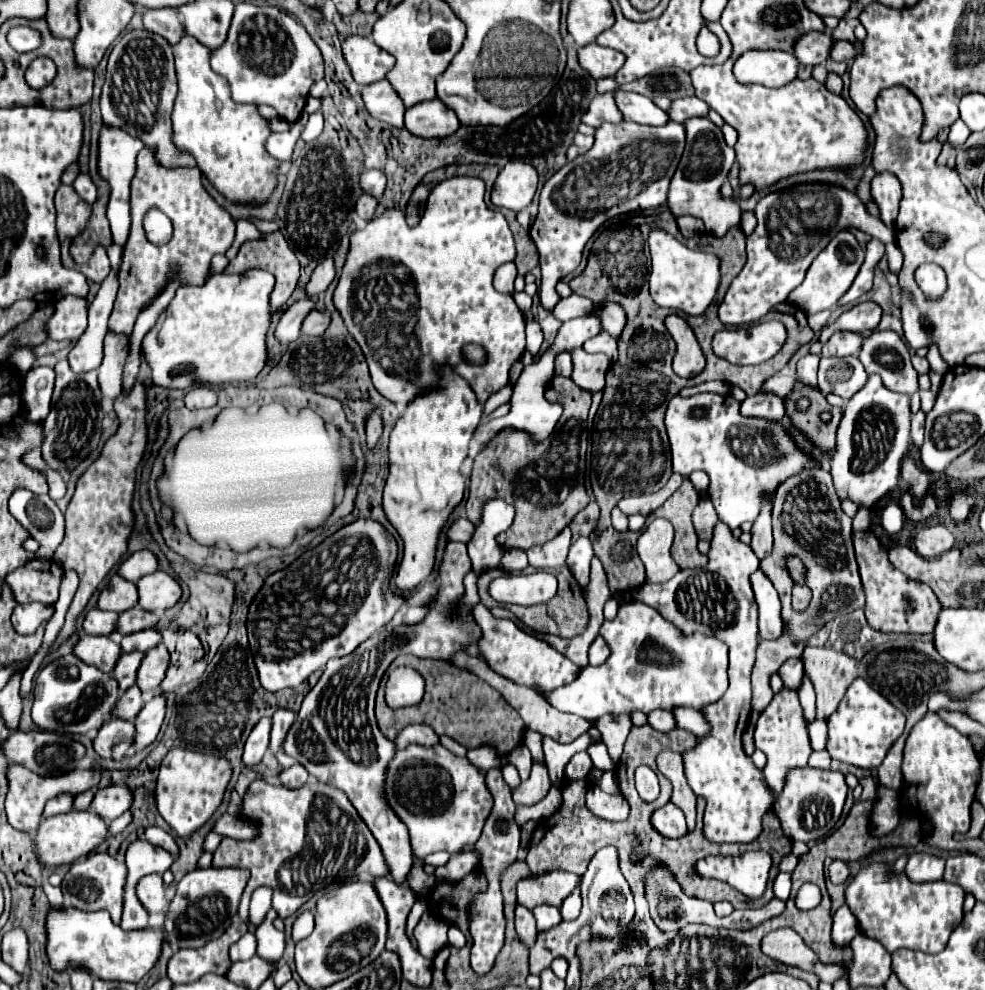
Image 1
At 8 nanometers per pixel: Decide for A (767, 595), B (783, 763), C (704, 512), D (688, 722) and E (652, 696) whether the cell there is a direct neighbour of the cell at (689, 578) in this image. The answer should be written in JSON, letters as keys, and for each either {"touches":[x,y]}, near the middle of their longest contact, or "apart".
{"A":{"touches":[756,602]},"B":{"touches":[767,784]},"C":{"touches":[712,529]},"D":{"touches":[709,725]},"E":{"touches":[691,634]}}

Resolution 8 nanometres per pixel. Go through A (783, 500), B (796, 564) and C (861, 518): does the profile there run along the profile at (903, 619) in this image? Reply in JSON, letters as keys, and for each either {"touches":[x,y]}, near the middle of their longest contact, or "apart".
{"A":{"touches":[858,570]},"B":"apart","C":{"touches":[861,530]}}

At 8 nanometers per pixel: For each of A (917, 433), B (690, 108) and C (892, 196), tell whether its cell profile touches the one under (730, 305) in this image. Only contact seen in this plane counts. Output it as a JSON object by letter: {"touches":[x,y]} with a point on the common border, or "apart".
{"A":"apart","B":"apart","C":{"touches":[884,223]}}

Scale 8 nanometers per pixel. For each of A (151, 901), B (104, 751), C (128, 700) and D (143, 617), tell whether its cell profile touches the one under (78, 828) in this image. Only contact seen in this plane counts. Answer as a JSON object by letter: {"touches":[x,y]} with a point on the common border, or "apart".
{"A":"apart","B":"apart","C":"apart","D":"apart"}

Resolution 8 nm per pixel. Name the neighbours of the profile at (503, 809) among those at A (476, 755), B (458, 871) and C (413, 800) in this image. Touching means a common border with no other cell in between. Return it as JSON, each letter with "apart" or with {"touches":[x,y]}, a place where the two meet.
{"A":{"touches":[491,767]},"B":{"touches":[476,854]},"C":{"touches":[487,816]}}

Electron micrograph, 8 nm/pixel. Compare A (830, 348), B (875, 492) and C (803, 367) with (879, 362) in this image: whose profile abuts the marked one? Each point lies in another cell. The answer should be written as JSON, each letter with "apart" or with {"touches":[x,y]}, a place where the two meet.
{"A":{"touches":[861,344]},"B":{"touches":[886,386]},"C":"apart"}

